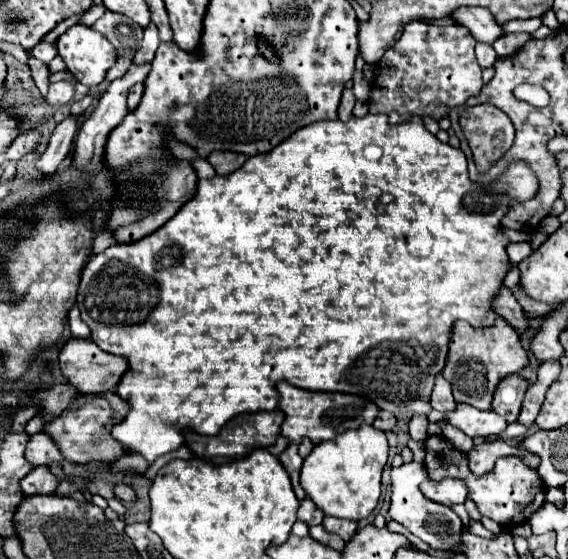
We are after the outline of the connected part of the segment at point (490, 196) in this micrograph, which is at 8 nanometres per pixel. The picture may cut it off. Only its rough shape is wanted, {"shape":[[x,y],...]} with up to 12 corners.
{"shape":[[314,122],[90,258],[146,462],[280,380],[428,414],[488,326],[490,188]]}

